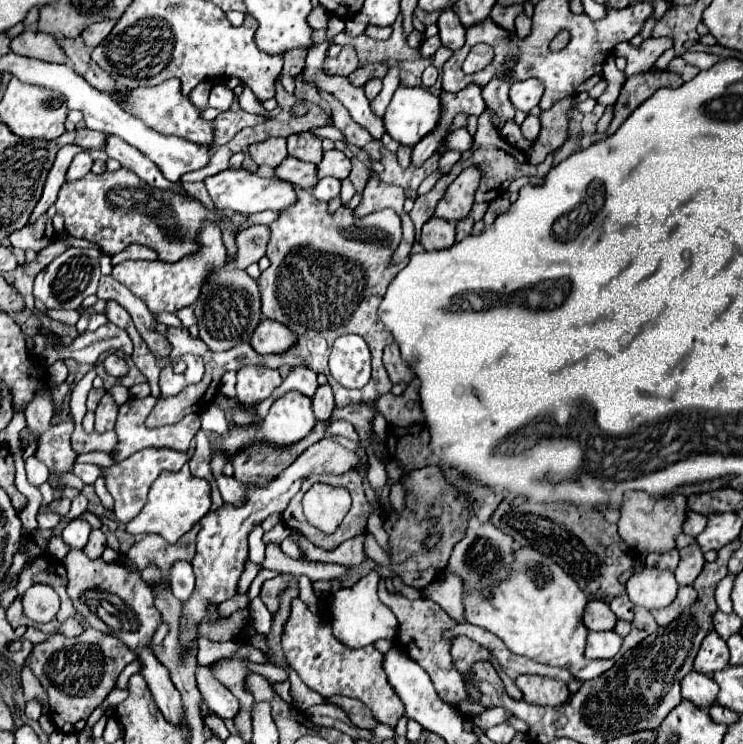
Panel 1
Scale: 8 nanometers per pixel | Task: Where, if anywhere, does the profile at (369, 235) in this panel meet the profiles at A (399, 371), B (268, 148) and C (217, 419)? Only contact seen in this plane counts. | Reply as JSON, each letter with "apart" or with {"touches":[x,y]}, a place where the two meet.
{"A":{"touches":[383,364]},"B":"apart","C":{"touches":[206,409]}}

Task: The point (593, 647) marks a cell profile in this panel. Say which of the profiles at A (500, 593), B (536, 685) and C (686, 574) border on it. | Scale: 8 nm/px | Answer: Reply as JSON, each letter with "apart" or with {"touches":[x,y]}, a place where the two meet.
{"A":{"touches":[588,656]},"B":"apart","C":"apart"}

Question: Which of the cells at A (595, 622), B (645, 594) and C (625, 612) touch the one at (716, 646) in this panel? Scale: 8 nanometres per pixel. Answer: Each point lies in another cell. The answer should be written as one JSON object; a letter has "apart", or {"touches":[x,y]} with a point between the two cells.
{"A":"apart","B":"apart","C":"apart"}

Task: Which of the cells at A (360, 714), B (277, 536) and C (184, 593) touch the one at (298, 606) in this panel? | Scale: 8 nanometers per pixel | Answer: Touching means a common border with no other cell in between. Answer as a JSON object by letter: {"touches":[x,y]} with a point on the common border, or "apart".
{"A":{"touches":[361,702]},"B":"apart","C":"apart"}

